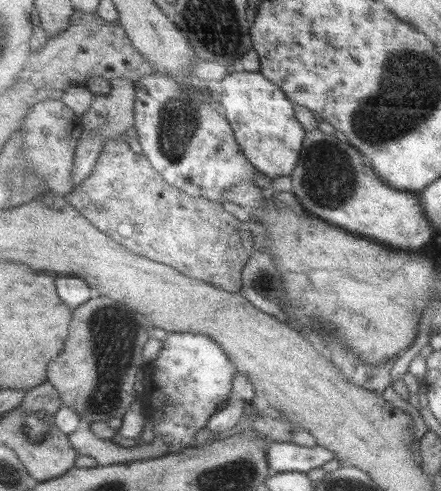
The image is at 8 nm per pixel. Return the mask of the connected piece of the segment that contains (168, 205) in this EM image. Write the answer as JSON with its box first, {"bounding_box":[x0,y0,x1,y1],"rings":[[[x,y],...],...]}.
{"bounding_box":[65,138,256,293],"rings":[[[127,138],[110,140],[101,150],[94,171],[65,198],[88,217],[100,231],[108,233],[112,239],[116,239],[120,245],[128,247],[130,251],[150,257],[152,261],[172,265],[178,271],[186,273],[188,277],[207,281],[214,287],[225,289],[230,293],[242,291],[242,272],[256,247],[256,237],[248,227],[249,223],[240,221],[230,211],[226,211],[220,201],[192,197],[170,185],[143,153],[138,153],[130,147]]]}

